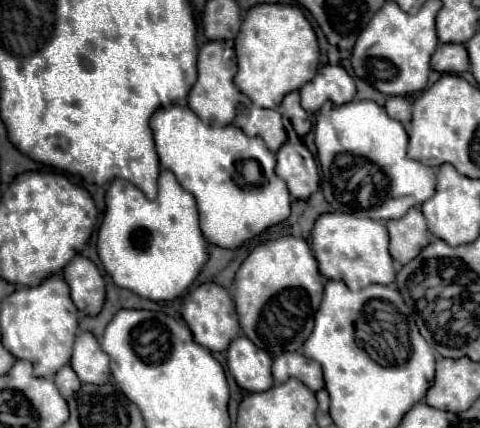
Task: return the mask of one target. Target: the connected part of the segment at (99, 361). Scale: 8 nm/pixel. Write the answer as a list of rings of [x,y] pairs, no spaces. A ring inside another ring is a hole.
[[[81,332],[75,340],[71,368],[85,384],[105,384],[109,380],[109,356],[101,350],[91,332]]]

